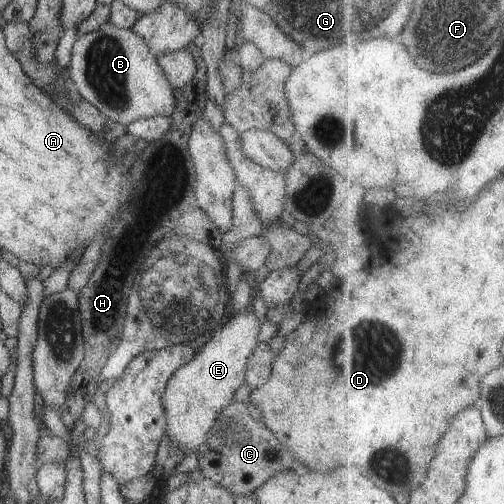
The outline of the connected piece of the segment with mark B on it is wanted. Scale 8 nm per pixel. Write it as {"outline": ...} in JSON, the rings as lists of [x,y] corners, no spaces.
{"outline":[[[108,20],[96,31],[77,36],[70,53],[70,64],[65,70],[74,92],[91,103],[97,110],[115,124],[126,127],[131,121],[159,115],[174,117],[176,113],[176,98],[173,87],[166,79],[157,59],[151,54],[148,46],[132,29],[120,29]]]}

